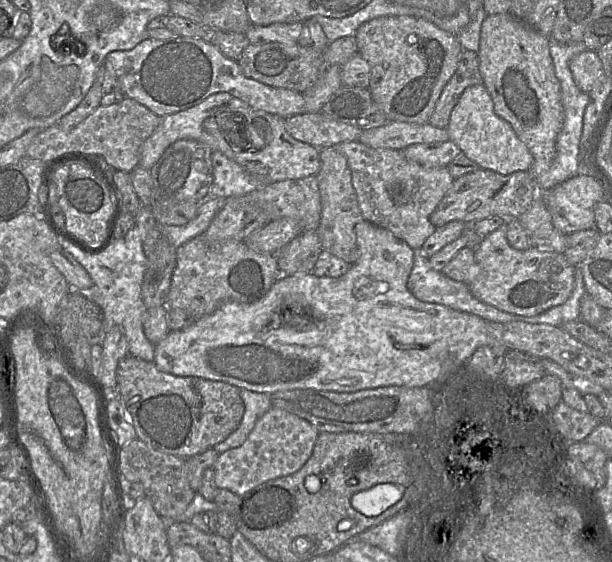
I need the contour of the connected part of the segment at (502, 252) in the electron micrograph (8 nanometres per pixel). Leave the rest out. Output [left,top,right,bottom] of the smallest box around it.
[467,221,576,316]

